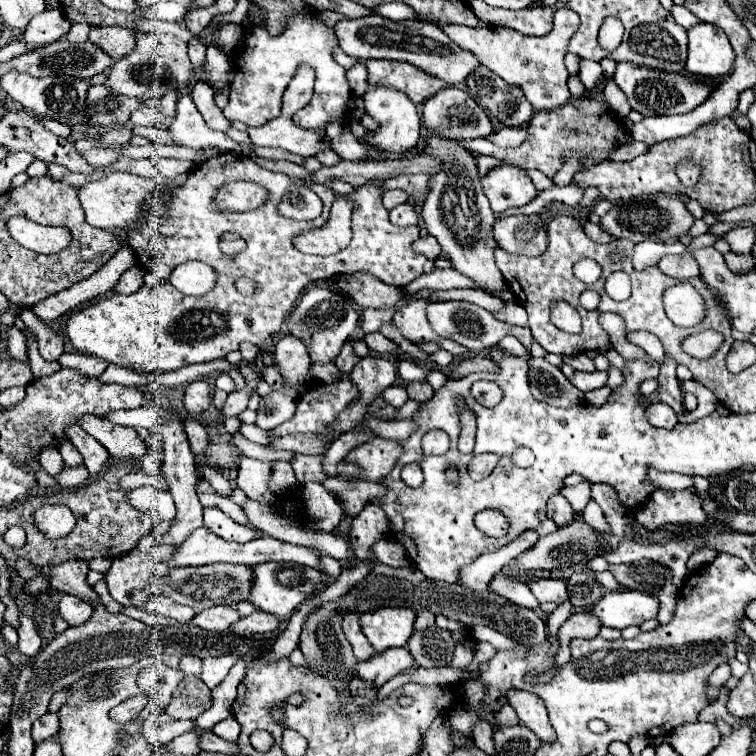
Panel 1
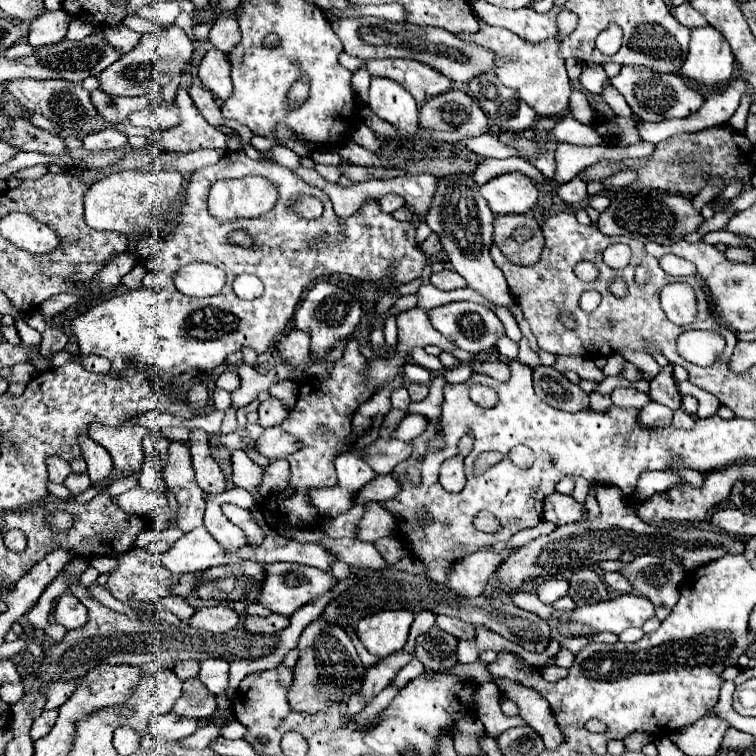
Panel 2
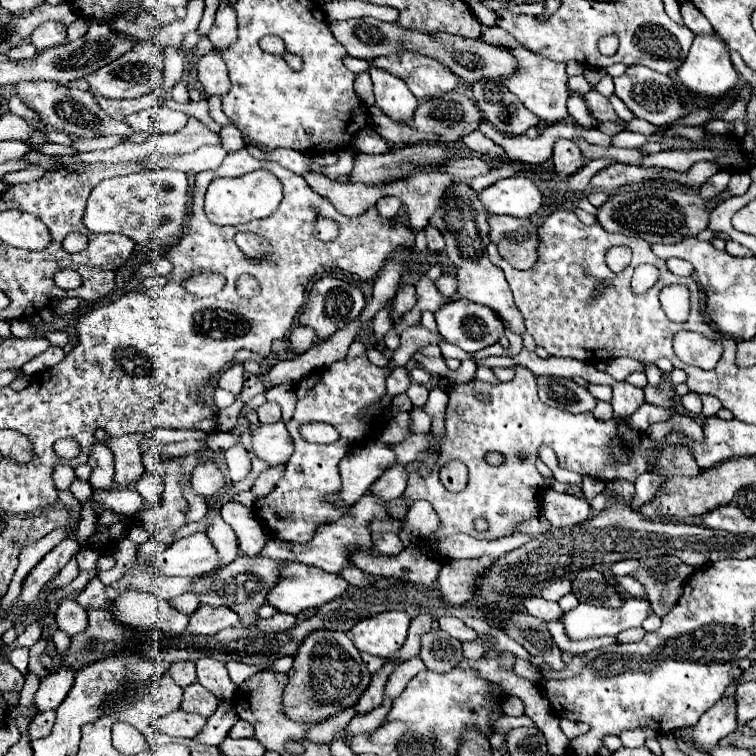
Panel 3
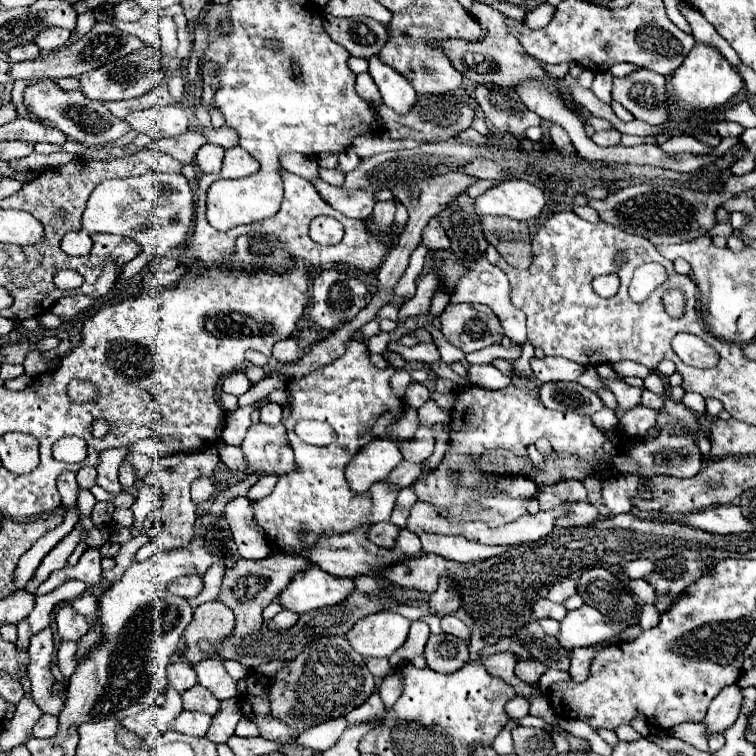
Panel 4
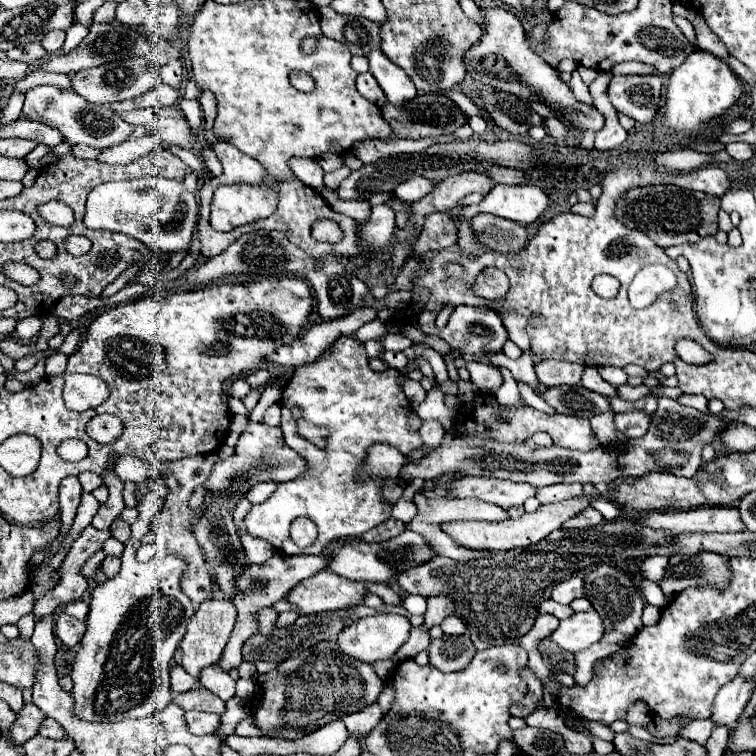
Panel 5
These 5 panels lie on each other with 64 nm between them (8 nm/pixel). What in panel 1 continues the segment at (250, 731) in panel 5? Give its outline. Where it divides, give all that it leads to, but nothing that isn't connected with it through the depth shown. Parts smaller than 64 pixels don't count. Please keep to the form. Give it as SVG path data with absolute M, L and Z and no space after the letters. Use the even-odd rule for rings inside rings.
M228 716L228 718L220 720L212 730L214 730L214 734L218 734L222 740L226 740L226 742L236 742L236 740L238 740L238 734L240 734L240 724L238 724L232 716Z

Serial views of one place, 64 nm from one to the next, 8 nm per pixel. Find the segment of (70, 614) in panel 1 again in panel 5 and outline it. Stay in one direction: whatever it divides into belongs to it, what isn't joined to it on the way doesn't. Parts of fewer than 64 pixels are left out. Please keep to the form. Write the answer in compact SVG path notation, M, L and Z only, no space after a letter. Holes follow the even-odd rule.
M66 612L58 614L58 620L56 620L56 636L62 640L64 646L68 646L68 648L76 646L82 640L84 632L86 632L86 622L84 620L72 618Z

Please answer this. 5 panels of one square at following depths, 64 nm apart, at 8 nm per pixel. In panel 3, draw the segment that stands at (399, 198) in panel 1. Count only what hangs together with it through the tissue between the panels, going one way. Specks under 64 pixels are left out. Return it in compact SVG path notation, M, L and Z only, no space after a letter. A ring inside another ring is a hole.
M380 198L376 202L376 208L380 212L380 216L384 218L394 218L398 214L398 210L402 208L402 202L398 198Z

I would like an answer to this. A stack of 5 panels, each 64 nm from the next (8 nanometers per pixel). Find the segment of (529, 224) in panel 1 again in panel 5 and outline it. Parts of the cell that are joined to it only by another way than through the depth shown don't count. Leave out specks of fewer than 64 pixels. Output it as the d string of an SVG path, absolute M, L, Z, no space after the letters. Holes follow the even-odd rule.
M478 214L470 222L476 232L476 238L490 250L502 254L520 254L528 244L526 226L518 222L496 218L492 214Z

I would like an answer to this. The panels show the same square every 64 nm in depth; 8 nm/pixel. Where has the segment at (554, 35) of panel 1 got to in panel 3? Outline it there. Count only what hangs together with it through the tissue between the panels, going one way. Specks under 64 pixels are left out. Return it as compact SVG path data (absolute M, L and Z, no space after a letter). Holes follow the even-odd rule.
M484 26L482 28L482 36L480 36L482 42L486 44L496 44L500 48L506 48L514 54L518 66L516 66L516 72L506 76L502 82L506 88L510 88L510 92L514 92L522 102L524 106L534 112L540 120L548 122L548 124L554 124L554 122L562 122L568 118L568 110L566 110L566 100L568 100L568 76L566 76L566 64L562 62L554 62L554 60L548 60L548 58L542 58L538 54L534 54L532 50L528 50L526 46L522 46L518 40L514 40L512 34L504 32L502 28L488 28Z

